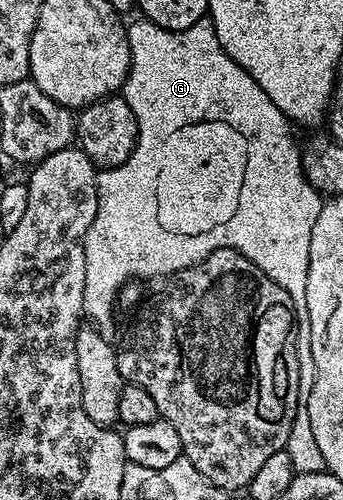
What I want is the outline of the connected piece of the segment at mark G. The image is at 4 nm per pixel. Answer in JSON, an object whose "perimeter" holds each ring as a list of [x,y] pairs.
{"perimeter":[[[138,18],[139,20],[130,21],[127,24],[127,37],[129,38],[129,46],[131,47],[131,69],[127,71],[127,82],[121,89],[121,95],[127,100],[129,106],[132,107],[133,114],[136,115],[137,130],[139,133],[136,138],[136,145],[133,146],[133,152],[129,156],[128,160],[123,162],[121,166],[116,168],[104,168],[99,172],[97,178],[97,214],[93,218],[93,226],[89,226],[89,230],[85,234],[83,239],[83,245],[85,246],[85,294],[83,295],[83,310],[88,320],[94,327],[100,330],[107,330],[110,326],[111,319],[115,316],[115,300],[117,304],[117,297],[122,293],[125,285],[132,278],[139,278],[135,276],[163,276],[162,278],[170,277],[172,274],[185,270],[189,266],[193,266],[197,262],[201,262],[209,254],[213,254],[217,250],[222,248],[236,248],[241,254],[245,254],[245,258],[249,258],[262,270],[265,274],[269,274],[269,278],[273,278],[273,282],[277,282],[277,286],[281,286],[281,290],[285,290],[289,294],[293,305],[293,311],[295,314],[295,330],[293,333],[293,339],[295,342],[295,353],[297,354],[297,366],[299,367],[299,389],[297,390],[297,414],[293,418],[293,430],[289,434],[287,439],[286,452],[289,454],[289,460],[293,462],[293,470],[296,474],[317,474],[318,472],[327,471],[325,466],[325,458],[321,455],[321,449],[317,447],[317,441],[313,438],[313,425],[309,423],[309,398],[313,395],[313,382],[317,378],[317,366],[313,362],[313,342],[311,341],[311,331],[309,330],[309,305],[305,303],[305,289],[307,283],[309,283],[309,238],[313,238],[313,226],[317,223],[317,214],[321,214],[325,200],[324,197],[308,182],[305,175],[305,160],[301,155],[299,156],[299,148],[295,145],[295,136],[291,133],[293,129],[292,121],[288,120],[285,113],[281,110],[277,110],[277,106],[273,106],[273,98],[269,98],[269,94],[265,94],[265,90],[261,90],[261,86],[257,86],[257,82],[253,82],[253,78],[249,78],[249,74],[245,70],[241,70],[241,66],[237,66],[237,62],[233,62],[233,58],[229,58],[229,54],[225,54],[225,50],[221,46],[221,42],[217,42],[217,34],[213,30],[210,19],[204,18],[196,22],[193,26],[189,26],[185,30],[169,30],[168,28],[162,28],[157,26],[152,20],[146,18]]]}

